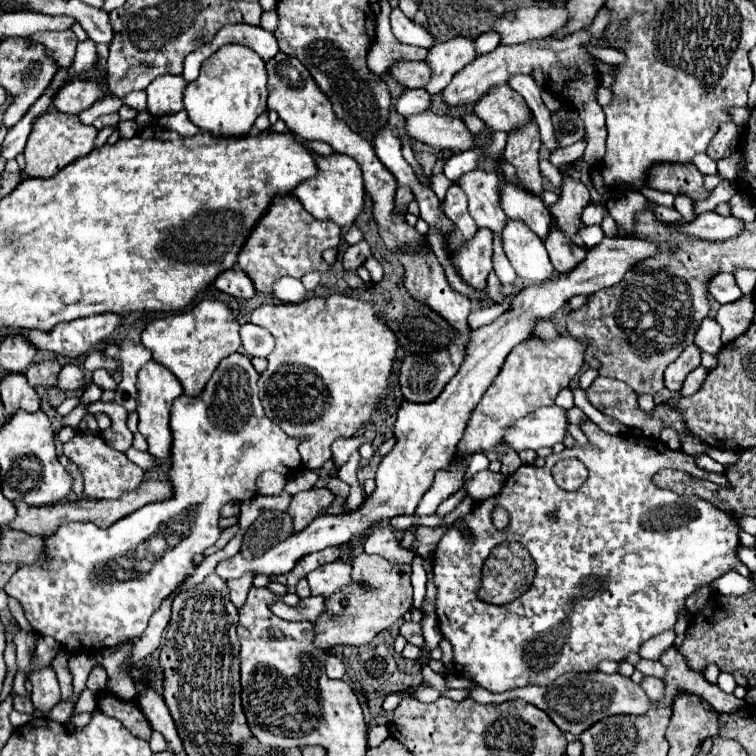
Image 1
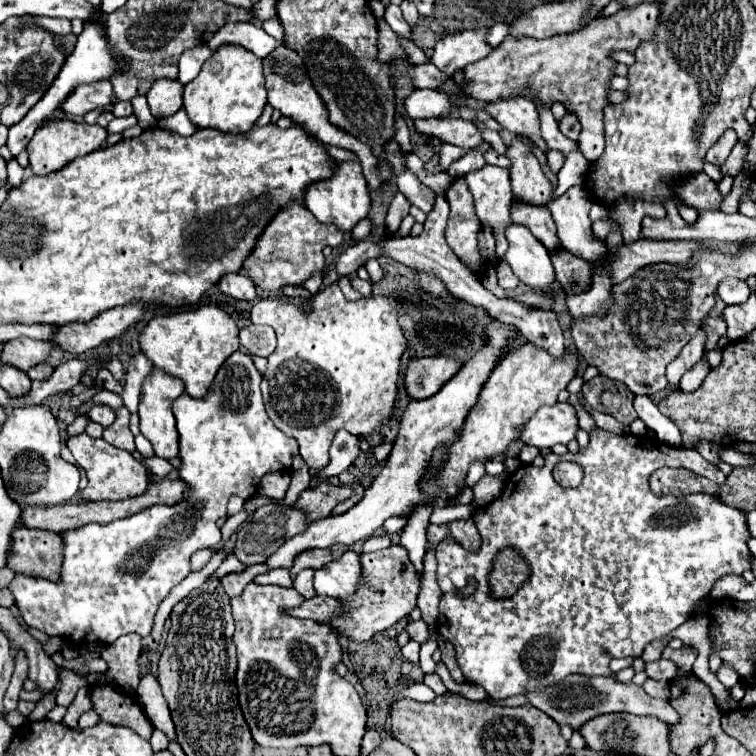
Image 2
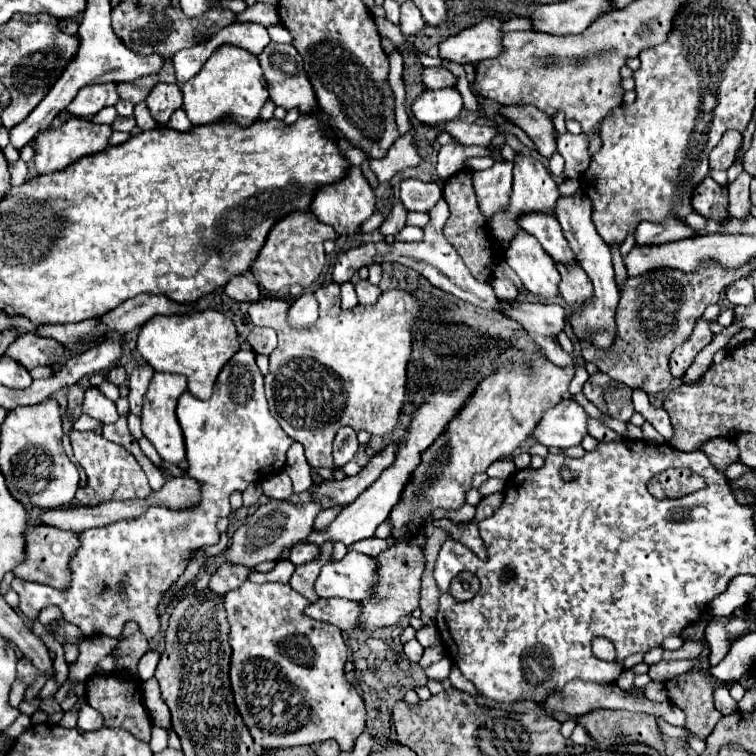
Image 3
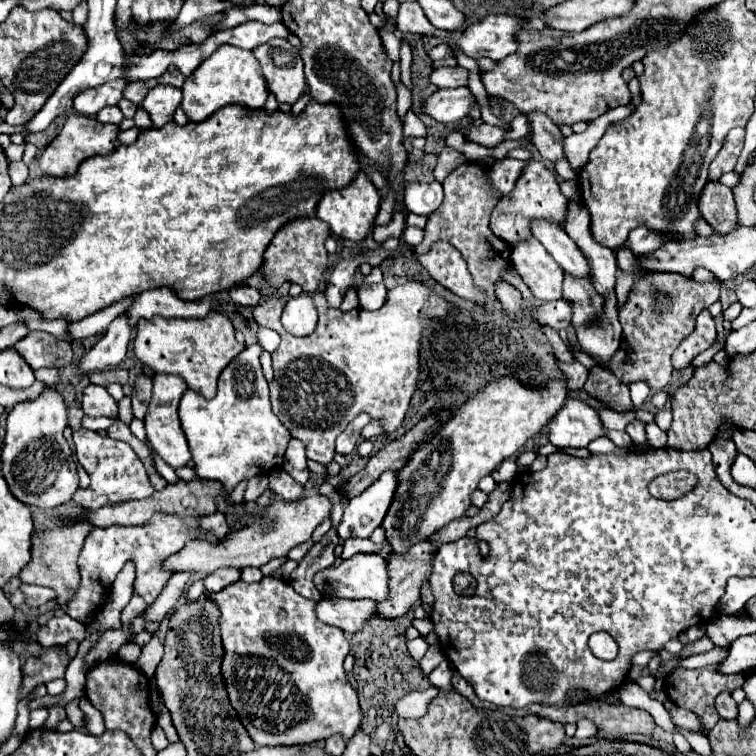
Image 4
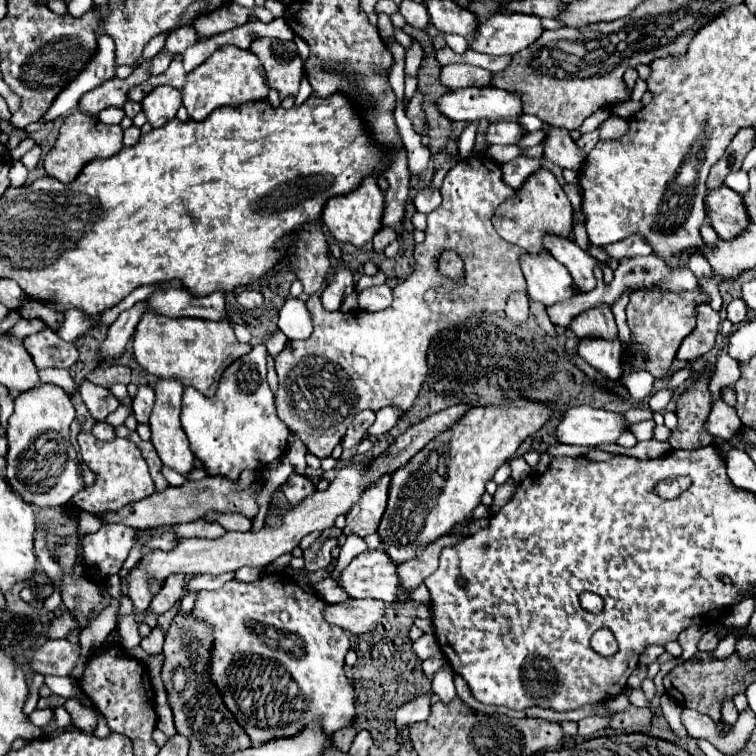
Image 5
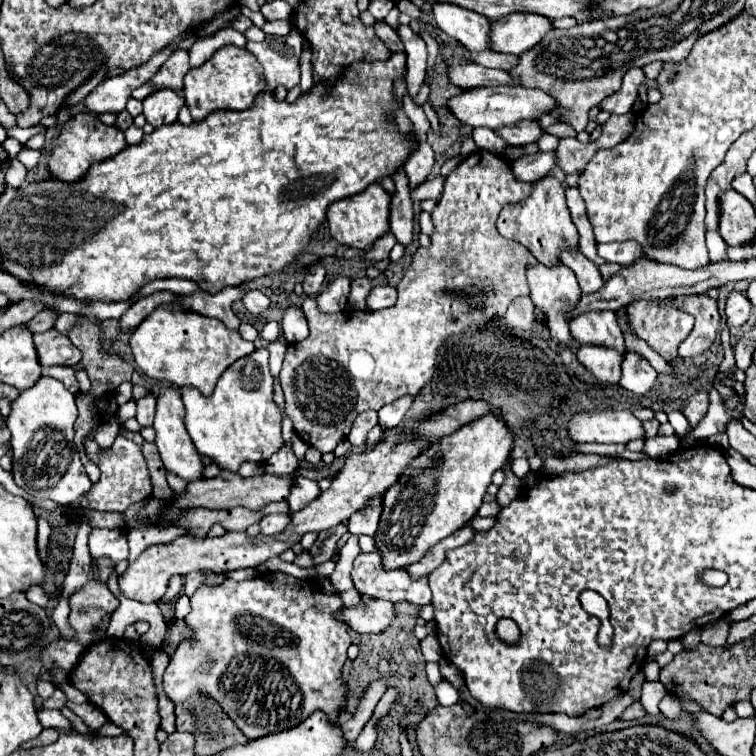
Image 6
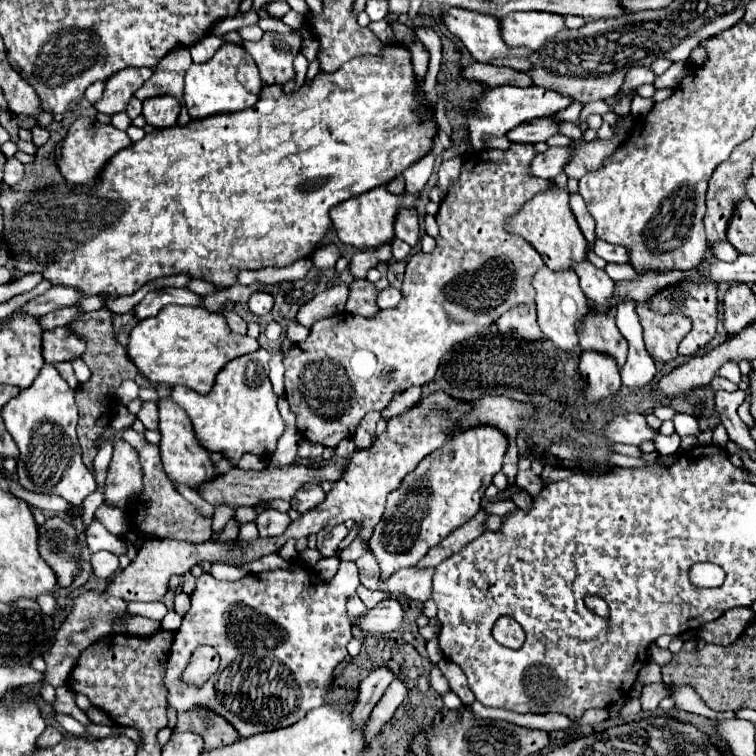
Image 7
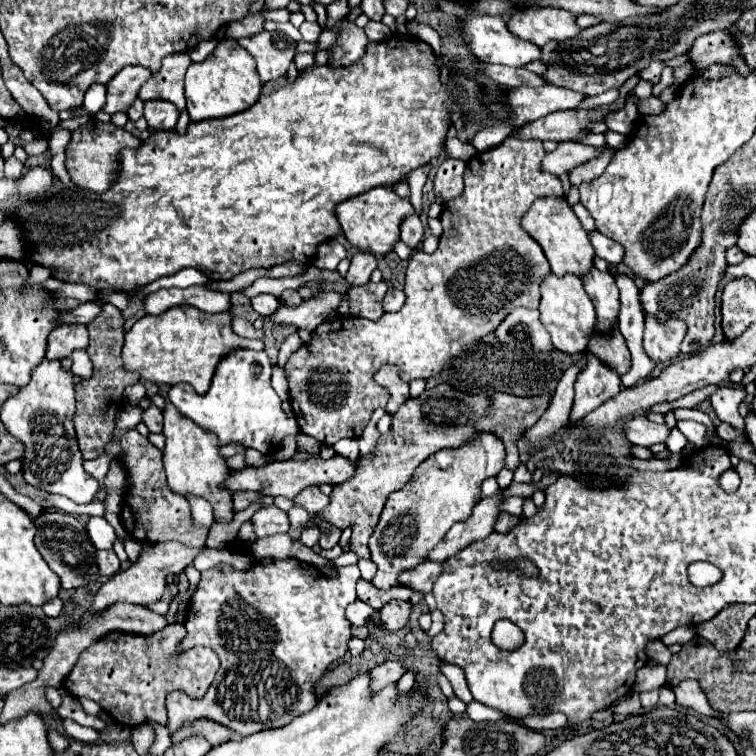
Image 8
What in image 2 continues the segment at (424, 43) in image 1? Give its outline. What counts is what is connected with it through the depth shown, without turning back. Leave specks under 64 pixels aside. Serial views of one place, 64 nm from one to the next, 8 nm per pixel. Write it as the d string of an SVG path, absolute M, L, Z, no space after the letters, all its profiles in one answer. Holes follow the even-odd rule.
M394 4L388 6L388 10L386 10L386 22L390 24L390 28L392 28L398 36L402 36L402 38L406 38L406 40L412 40L412 38L414 38L414 36L412 36L412 28L410 28L410 24L404 20L404 16L402 16L402 12L400 12L398 6L394 6Z

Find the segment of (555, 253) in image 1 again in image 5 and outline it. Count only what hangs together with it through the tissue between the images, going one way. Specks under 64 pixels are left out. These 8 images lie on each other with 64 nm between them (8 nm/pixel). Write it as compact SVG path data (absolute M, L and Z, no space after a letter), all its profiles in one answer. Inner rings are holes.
M598 304L596 308L580 312L572 320L570 328L578 338L592 338L592 336L616 338L618 336L618 328L616 328L616 322L608 304Z

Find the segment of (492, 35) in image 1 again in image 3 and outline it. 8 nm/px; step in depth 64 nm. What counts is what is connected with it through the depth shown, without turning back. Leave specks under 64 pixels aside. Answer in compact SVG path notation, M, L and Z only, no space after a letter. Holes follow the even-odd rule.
M512 17L505 21L502 25L501 32L503 34L511 31L518 31L518 30L531 30L532 22L528 18L523 17Z

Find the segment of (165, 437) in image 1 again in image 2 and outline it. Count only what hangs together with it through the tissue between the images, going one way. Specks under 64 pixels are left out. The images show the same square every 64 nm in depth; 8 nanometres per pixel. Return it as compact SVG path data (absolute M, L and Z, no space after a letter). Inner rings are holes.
M156 366L142 382L142 396L140 396L140 406L138 406L140 432L150 440L154 454L164 460L178 458L178 432L176 432L176 420L172 416L172 402L180 394L184 394L184 382L180 382L180 378L164 372Z

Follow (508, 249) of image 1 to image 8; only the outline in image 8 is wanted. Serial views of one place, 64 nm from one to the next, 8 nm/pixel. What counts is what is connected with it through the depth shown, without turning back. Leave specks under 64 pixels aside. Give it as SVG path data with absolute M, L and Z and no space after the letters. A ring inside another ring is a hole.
M548 274L544 276L544 280L540 282L540 322L544 324L544 328L548 330L552 344L566 354L580 354L586 350L588 344L588 336L596 324L596 310L592 300L588 298L588 294L584 292L582 280L574 274L564 274L564 276L556 276L556 274Z

